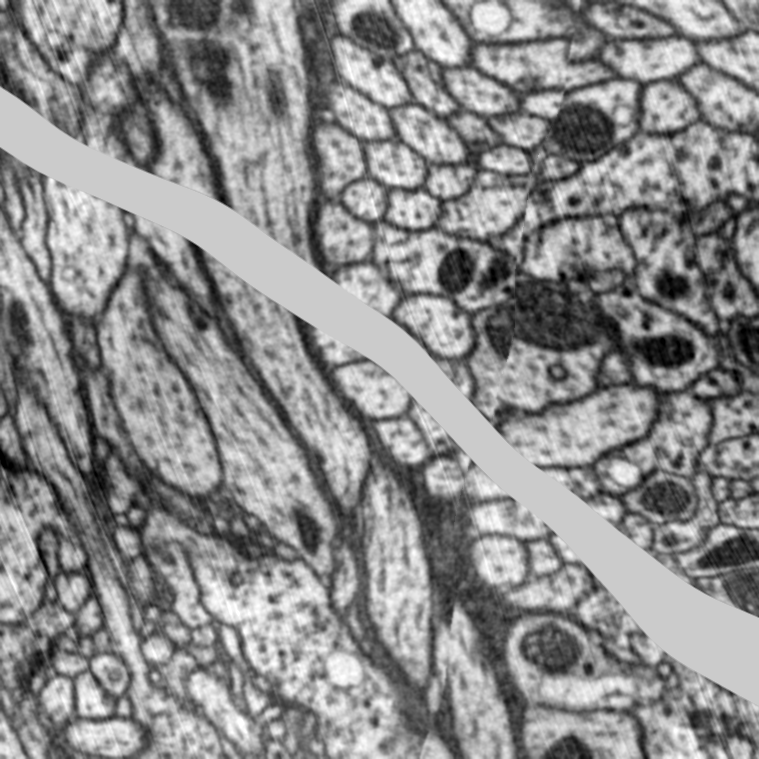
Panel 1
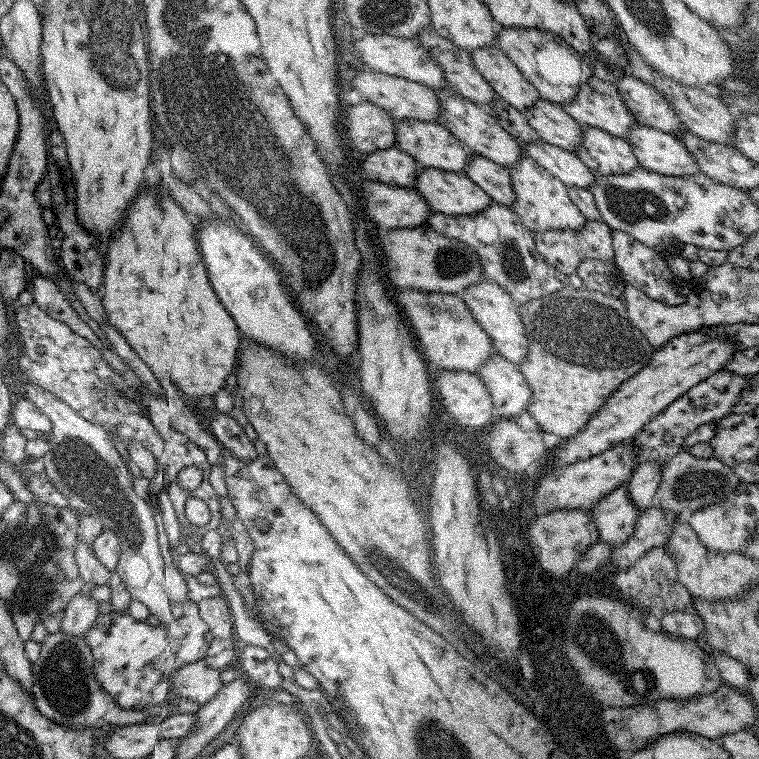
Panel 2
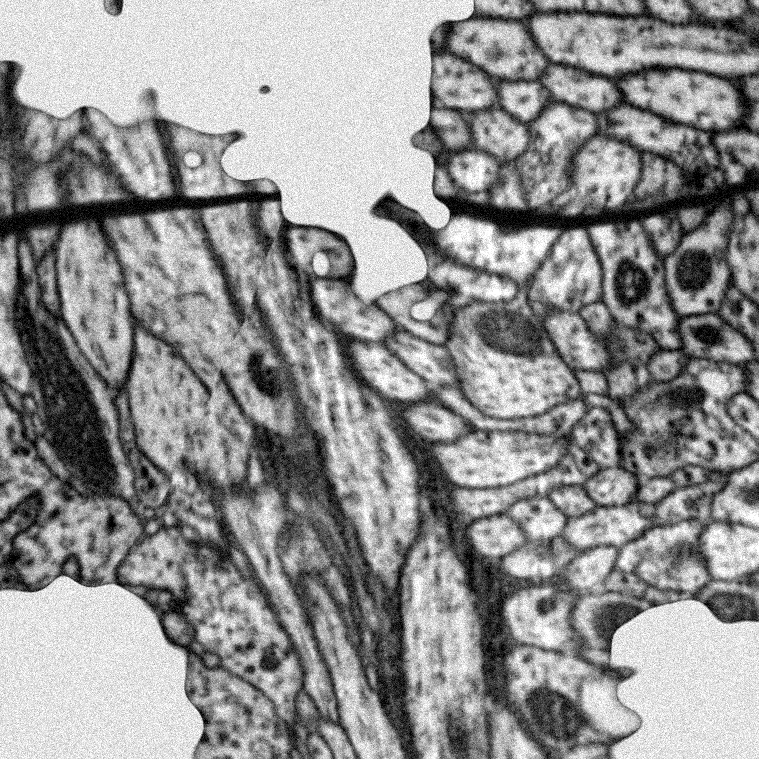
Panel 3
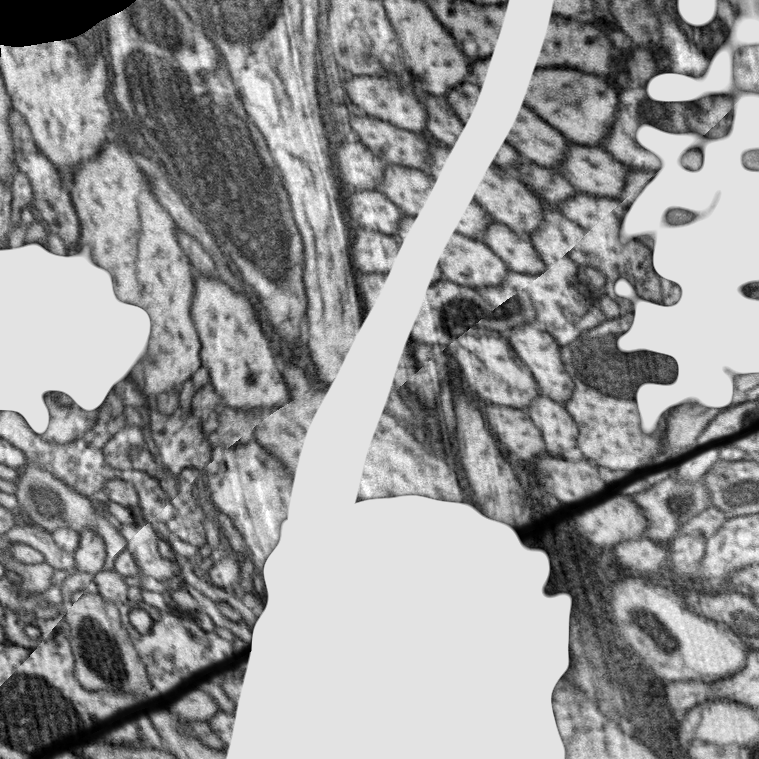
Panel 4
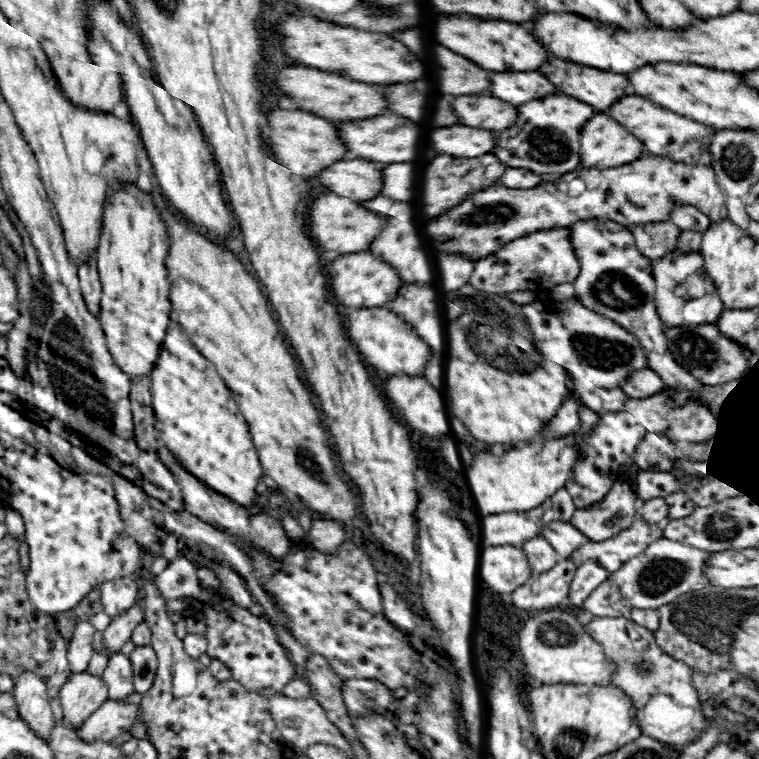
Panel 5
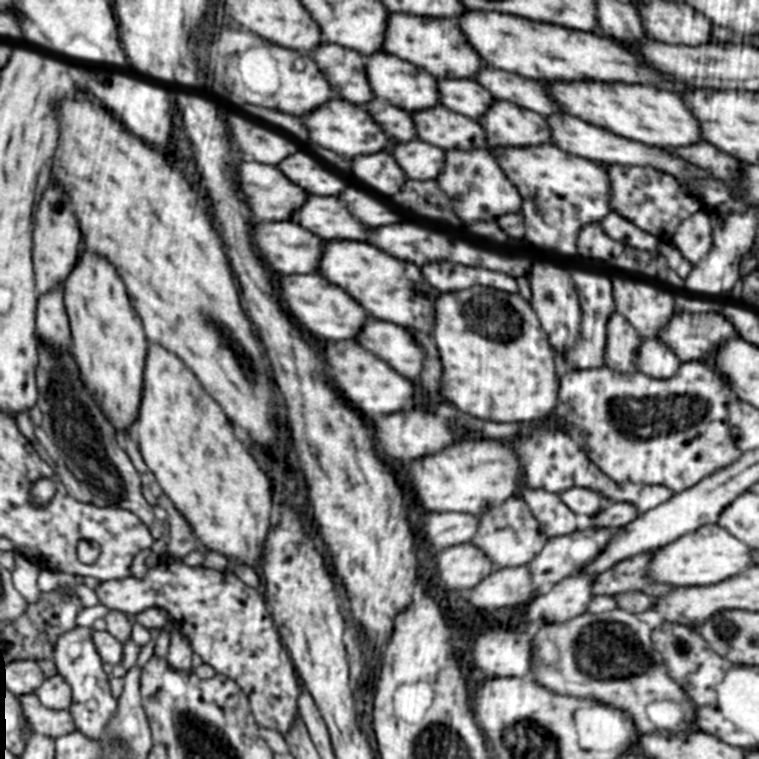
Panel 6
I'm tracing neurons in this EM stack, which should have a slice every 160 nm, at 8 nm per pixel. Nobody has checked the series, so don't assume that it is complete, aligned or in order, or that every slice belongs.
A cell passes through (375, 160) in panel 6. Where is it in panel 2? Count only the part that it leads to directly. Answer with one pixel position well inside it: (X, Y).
(495, 180)

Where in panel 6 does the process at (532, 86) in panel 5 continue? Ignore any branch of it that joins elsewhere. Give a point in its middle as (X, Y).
(459, 96)

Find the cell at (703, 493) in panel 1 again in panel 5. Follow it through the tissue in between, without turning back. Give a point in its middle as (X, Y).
(611, 554)

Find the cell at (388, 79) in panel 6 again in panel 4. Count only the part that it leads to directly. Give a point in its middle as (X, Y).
(540, 144)

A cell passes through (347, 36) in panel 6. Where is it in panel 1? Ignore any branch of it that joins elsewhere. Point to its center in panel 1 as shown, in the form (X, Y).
(434, 31)

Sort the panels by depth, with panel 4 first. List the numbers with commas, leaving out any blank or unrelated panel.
4, 2, 1, 5, 3, 6

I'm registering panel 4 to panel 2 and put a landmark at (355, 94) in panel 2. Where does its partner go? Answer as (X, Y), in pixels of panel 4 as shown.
(328, 131)

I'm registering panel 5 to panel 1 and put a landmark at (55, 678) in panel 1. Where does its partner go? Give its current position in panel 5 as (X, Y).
(91, 661)

